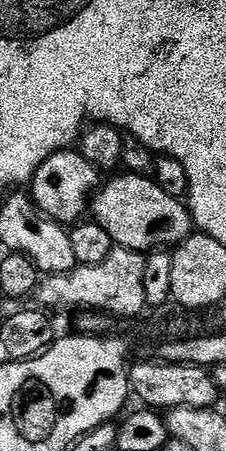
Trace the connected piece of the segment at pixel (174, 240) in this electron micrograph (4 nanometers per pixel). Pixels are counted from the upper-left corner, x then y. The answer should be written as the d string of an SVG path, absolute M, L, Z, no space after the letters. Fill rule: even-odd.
M135 170L128 172L131 172L128 176L112 175L112 180L108 184L106 181L96 191L89 205L94 223L107 231L115 245L150 254L156 250L174 249L192 235L191 209L183 200L169 198L169 194L165 194L150 175L138 176Z

